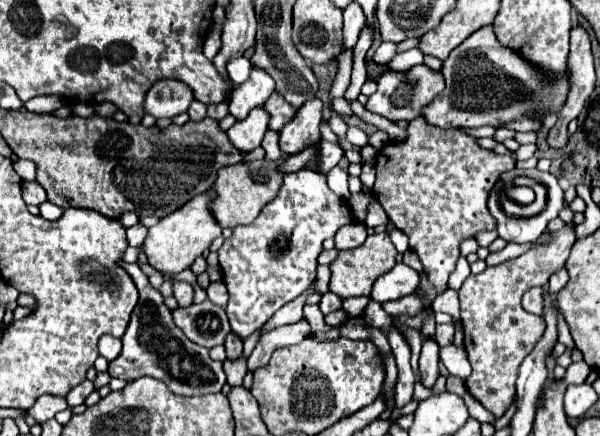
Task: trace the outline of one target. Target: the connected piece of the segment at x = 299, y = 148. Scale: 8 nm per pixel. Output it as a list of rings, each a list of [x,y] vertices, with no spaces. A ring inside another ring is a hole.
[[[313,98],[309,102],[305,102],[299,110],[297,110],[297,116],[293,122],[289,122],[281,134],[279,134],[279,148],[283,154],[287,156],[293,156],[293,154],[299,154],[303,152],[305,148],[309,146],[315,146],[317,152],[315,156],[305,164],[305,168],[309,170],[315,170],[319,172],[319,124],[321,124],[321,100]]]

